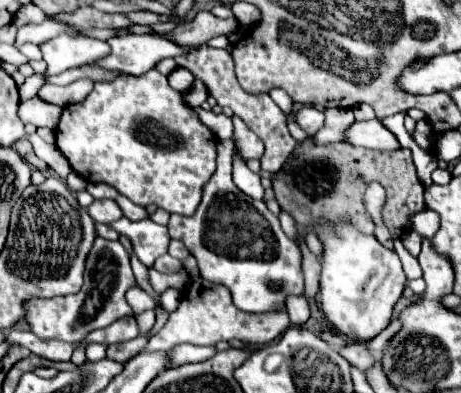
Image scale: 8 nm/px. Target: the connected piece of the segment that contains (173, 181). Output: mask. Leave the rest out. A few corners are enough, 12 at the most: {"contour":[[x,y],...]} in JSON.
{"contour":[[157,70],[95,82],[57,148],[87,182],[183,216],[217,136]]}

